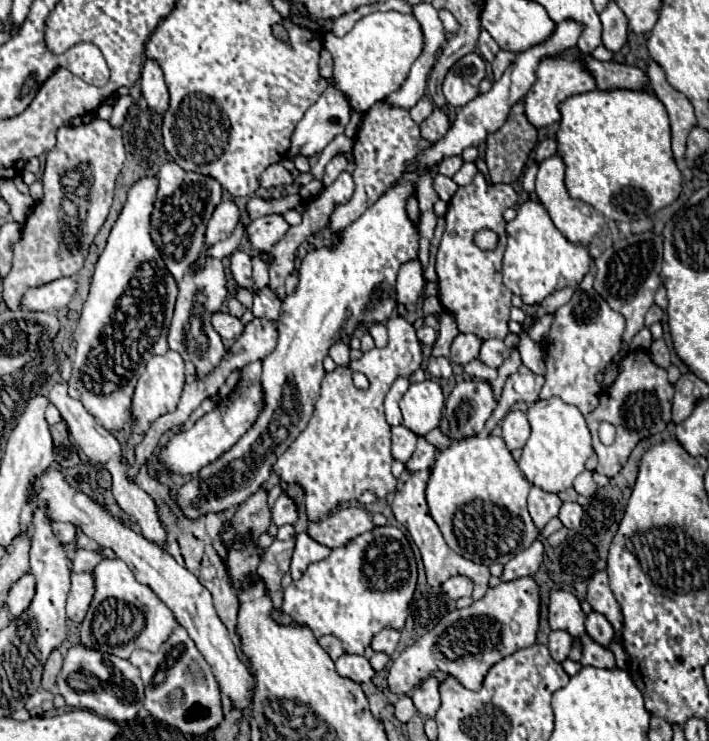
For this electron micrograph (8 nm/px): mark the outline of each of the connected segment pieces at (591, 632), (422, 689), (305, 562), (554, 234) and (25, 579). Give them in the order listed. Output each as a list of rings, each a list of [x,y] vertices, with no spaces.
[[[591,611],[589,617],[585,619],[585,631],[595,643],[599,643],[603,647],[607,647],[615,637],[611,623],[603,615],[597,615],[595,611]]]
[[[427,677],[425,681],[421,681],[409,695],[417,707],[417,711],[423,715],[423,717],[435,717],[437,713],[437,707],[441,705],[439,701],[439,681],[437,677]]]
[[[299,533],[295,541],[295,551],[293,551],[293,561],[291,561],[291,577],[301,579],[305,569],[315,563],[325,559],[331,553],[329,547],[313,541],[307,533]]]
[[[525,201],[517,209],[517,217],[507,223],[507,249],[503,255],[503,281],[527,305],[539,305],[545,297],[565,287],[577,289],[593,265],[593,257],[585,245],[571,243],[551,221],[541,201]]]
[[[25,573],[9,591],[7,595],[7,609],[11,611],[13,617],[21,615],[21,611],[25,611],[25,607],[29,607],[31,599],[35,593],[35,577],[31,573]]]

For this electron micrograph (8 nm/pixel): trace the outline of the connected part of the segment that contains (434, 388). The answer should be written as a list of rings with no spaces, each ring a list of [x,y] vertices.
[[[435,379],[411,383],[401,399],[403,425],[409,427],[415,435],[425,435],[439,425],[443,407],[445,397]]]

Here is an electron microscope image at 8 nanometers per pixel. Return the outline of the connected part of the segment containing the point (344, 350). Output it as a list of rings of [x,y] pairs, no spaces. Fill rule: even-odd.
[[[335,343],[331,349],[329,349],[329,357],[339,365],[339,367],[349,367],[349,347],[347,343]]]

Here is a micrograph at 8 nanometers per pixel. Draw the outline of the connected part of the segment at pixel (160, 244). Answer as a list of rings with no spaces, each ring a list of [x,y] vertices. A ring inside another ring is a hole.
[[[167,161],[159,169],[157,181],[159,189],[155,197],[155,209],[151,213],[151,239],[161,251],[169,273],[179,281],[205,247],[205,227],[213,209],[221,201],[223,191],[215,179],[185,171],[175,161]]]

